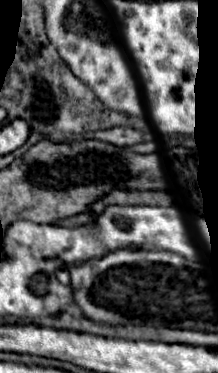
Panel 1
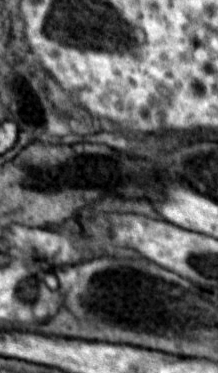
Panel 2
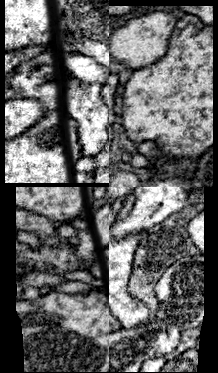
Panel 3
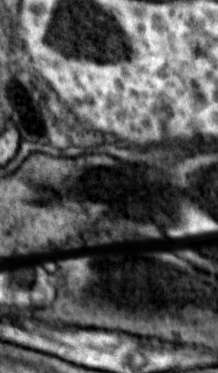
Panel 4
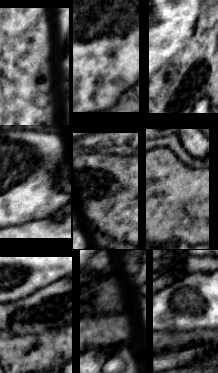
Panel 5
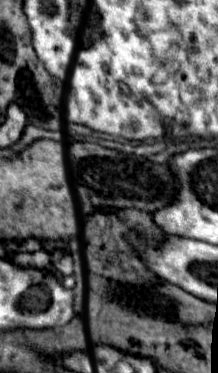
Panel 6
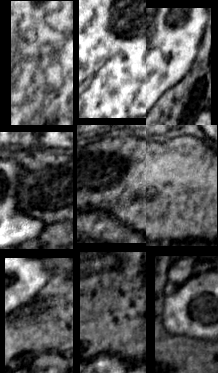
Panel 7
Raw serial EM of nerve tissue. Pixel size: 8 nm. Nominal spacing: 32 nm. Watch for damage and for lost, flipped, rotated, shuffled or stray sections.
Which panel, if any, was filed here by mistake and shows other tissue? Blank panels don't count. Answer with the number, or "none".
3

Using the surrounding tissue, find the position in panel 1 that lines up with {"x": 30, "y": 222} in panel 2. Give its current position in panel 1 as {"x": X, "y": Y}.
{"x": 38, "y": 219}

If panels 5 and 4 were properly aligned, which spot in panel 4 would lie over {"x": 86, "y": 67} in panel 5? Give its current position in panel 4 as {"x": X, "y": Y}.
{"x": 101, "y": 87}

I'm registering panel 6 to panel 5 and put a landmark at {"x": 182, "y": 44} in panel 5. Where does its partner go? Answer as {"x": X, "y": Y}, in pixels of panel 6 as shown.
{"x": 44, "y": 54}

